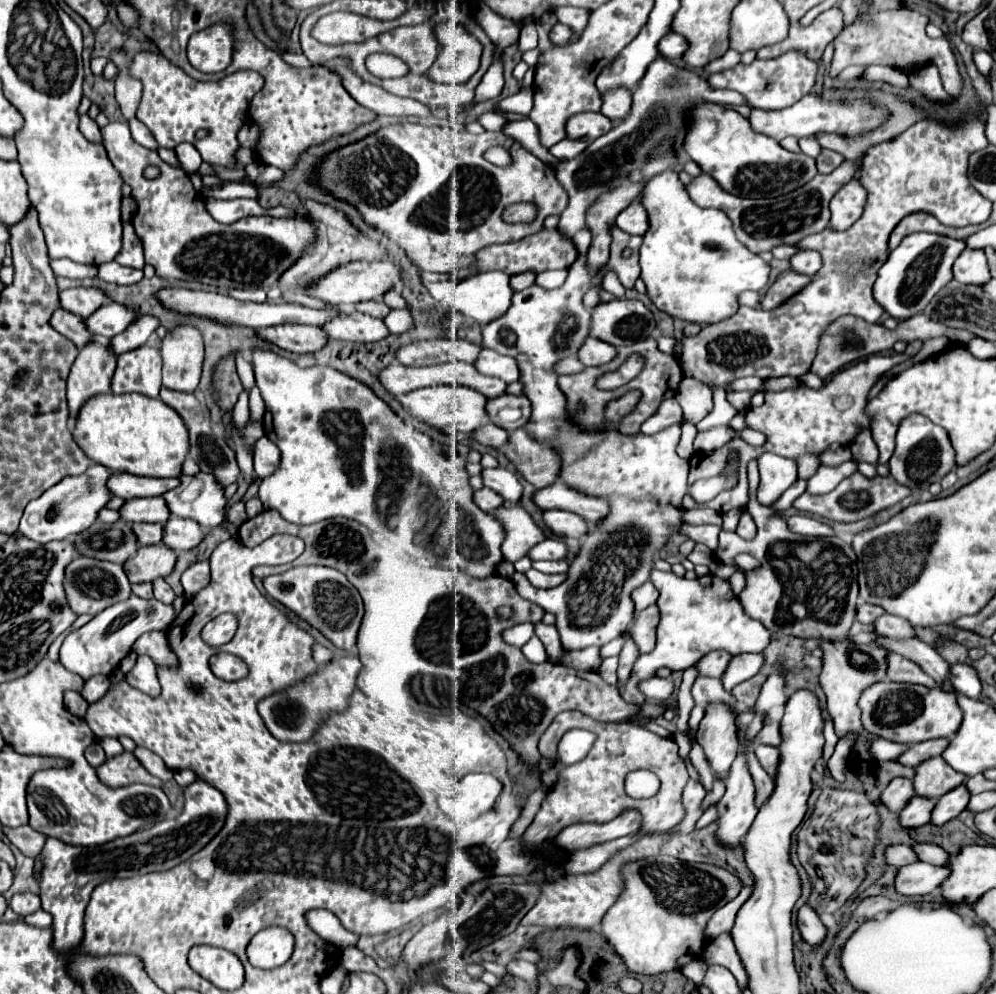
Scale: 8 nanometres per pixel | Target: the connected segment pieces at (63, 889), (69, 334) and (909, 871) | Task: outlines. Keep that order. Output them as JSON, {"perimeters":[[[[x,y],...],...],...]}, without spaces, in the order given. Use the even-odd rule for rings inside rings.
{"perimeters":[[[[193,781],[185,787],[185,807],[179,817],[159,821],[151,829],[135,831],[127,837],[113,839],[97,847],[75,847],[67,845],[55,837],[47,837],[41,851],[43,855],[43,877],[41,877],[41,909],[53,915],[55,947],[65,951],[81,943],[83,939],[83,913],[89,903],[93,887],[115,877],[135,877],[153,871],[167,871],[181,861],[189,859],[193,853],[203,849],[223,827],[227,815],[227,803],[223,795],[205,785],[203,781]]],[[[58,308],[53,317],[51,317],[51,325],[61,333],[65,335],[67,339],[71,339],[79,349],[83,345],[87,345],[93,337],[91,333],[87,333],[85,329],[85,319],[75,315],[75,313],[69,313],[65,309]]],[[[917,861],[913,865],[899,869],[895,887],[901,895],[927,895],[939,889],[939,885],[943,885],[943,881],[949,875],[951,875],[949,867],[937,867],[937,865]]]]}

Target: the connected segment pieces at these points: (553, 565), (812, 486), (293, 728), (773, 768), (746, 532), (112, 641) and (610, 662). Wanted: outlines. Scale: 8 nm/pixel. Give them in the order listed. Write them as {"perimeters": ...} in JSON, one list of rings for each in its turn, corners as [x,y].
{"perimeters":[[[[535,561],[533,569],[541,573],[567,573],[569,563],[567,561]]],[[[845,461],[843,465],[839,467],[827,467],[827,465],[821,465],[819,471],[809,479],[809,485],[807,485],[807,491],[813,493],[813,495],[823,495],[831,489],[835,489],[839,485],[839,481],[847,479],[851,473],[857,473],[857,461]]],[[[335,657],[327,667],[319,669],[319,673],[307,677],[303,683],[293,685],[281,693],[269,695],[259,701],[259,713],[271,733],[275,733],[281,741],[307,741],[315,733],[315,727],[327,717],[331,711],[343,711],[349,703],[351,691],[355,689],[357,675],[361,671],[359,657]]],[[[757,745],[755,755],[757,755],[759,763],[763,765],[763,769],[771,777],[775,777],[777,775],[777,765],[779,765],[779,749],[771,747],[771,745]]],[[[743,511],[741,519],[739,519],[739,525],[737,525],[737,535],[741,535],[743,539],[753,539],[755,533],[757,533],[757,527],[755,527],[753,517],[747,511]]],[[[131,595],[127,601],[121,601],[117,605],[107,607],[101,611],[93,621],[89,621],[85,627],[75,629],[61,645],[59,661],[73,673],[81,675],[85,681],[93,675],[111,675],[115,669],[119,669],[121,659],[131,651],[133,643],[145,633],[155,629],[167,629],[175,617],[175,609],[171,605],[165,605],[157,599],[141,599],[137,595]]],[[[607,657],[603,659],[603,665],[599,669],[599,675],[609,683],[617,685],[617,657]]]]}

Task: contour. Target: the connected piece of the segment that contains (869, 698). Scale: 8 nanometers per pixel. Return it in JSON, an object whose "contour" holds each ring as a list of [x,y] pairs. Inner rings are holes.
{"contour":[[[875,683],[861,695],[859,707],[863,711],[863,725],[867,731],[905,745],[923,743],[937,737],[953,737],[963,721],[963,711],[959,711],[957,695],[941,689],[939,685],[929,689],[911,683]]]}

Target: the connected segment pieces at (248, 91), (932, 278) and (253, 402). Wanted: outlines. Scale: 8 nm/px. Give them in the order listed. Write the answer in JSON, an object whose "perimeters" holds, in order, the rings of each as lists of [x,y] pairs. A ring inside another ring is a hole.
{"perimeters":[[[[141,51],[133,57],[129,73],[143,83],[143,97],[137,109],[137,119],[149,127],[159,147],[175,149],[179,143],[191,143],[209,165],[221,165],[227,169],[237,167],[237,131],[247,121],[247,109],[253,95],[263,87],[263,77],[259,73],[237,71],[215,83],[195,81],[179,67],[171,65],[163,55],[155,55],[149,51]],[[197,129],[207,129],[209,137],[195,139]]],[[[913,233],[907,235],[901,245],[889,253],[887,261],[879,269],[877,281],[873,285],[875,301],[885,309],[885,313],[897,321],[905,321],[929,305],[933,295],[943,289],[951,279],[953,261],[965,249],[965,241],[951,239],[935,233]]],[[[257,386],[251,389],[249,395],[249,411],[251,411],[251,421],[261,421],[265,414],[265,403]]]]}

